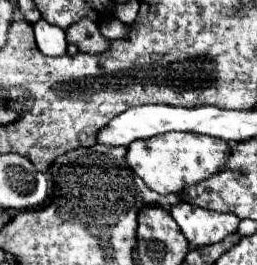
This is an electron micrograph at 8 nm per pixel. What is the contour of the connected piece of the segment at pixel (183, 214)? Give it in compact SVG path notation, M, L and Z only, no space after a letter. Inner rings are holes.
M186 202L174 204L170 208L170 214L192 248L220 242L228 234L236 232L240 224L240 218L234 214L220 214L220 212L204 210Z

